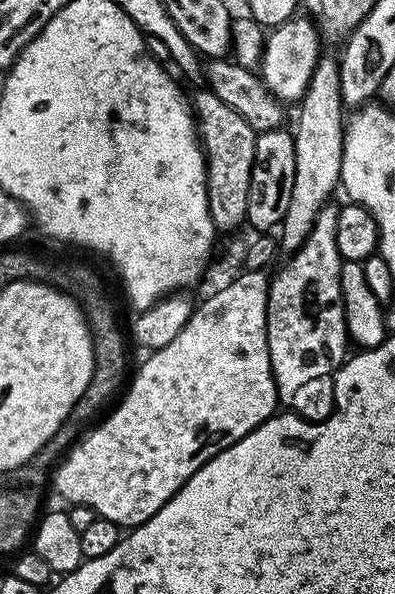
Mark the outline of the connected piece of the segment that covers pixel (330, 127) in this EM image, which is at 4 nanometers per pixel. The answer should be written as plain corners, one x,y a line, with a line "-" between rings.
322,55
311,74
311,82
304,96
299,101
301,117
297,120
297,128
293,132
295,142
295,190
291,190
291,206
287,206
285,219
279,225
279,248
282,253
292,254
300,250
303,242
311,234
315,226
315,218
330,203
333,191
338,191
341,183
341,167
343,166
343,146
345,145
345,125
347,112
341,102
341,66
336,59

